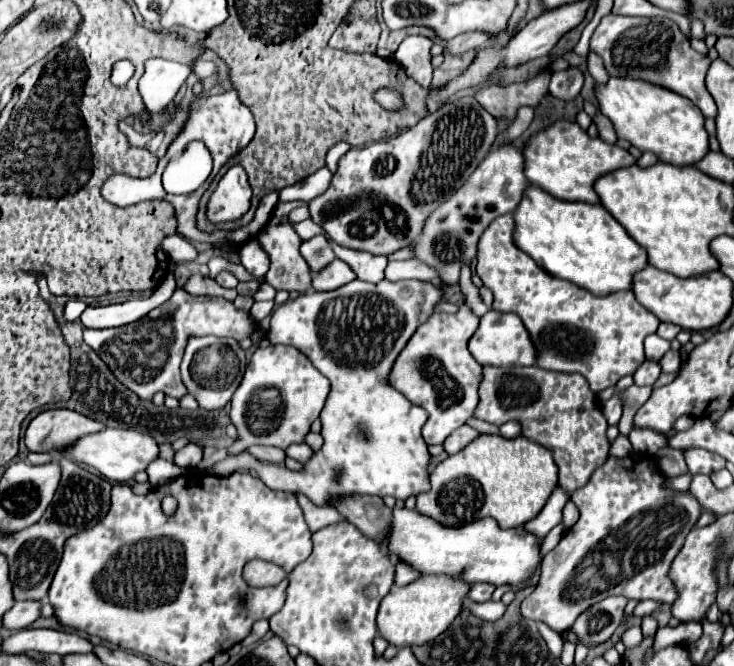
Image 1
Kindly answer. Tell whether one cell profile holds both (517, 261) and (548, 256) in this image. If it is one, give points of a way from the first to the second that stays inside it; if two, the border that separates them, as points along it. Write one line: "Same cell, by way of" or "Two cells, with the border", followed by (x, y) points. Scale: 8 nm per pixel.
Two cells, with the border (514, 222), (512, 237), (515, 246), (518, 246), (525, 254), (532, 256), (533, 260), (551, 276), (577, 284)

